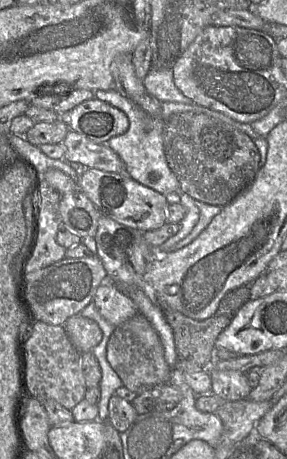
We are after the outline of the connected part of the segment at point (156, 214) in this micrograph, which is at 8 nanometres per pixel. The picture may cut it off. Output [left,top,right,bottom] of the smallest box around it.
[77,169,168,232]

